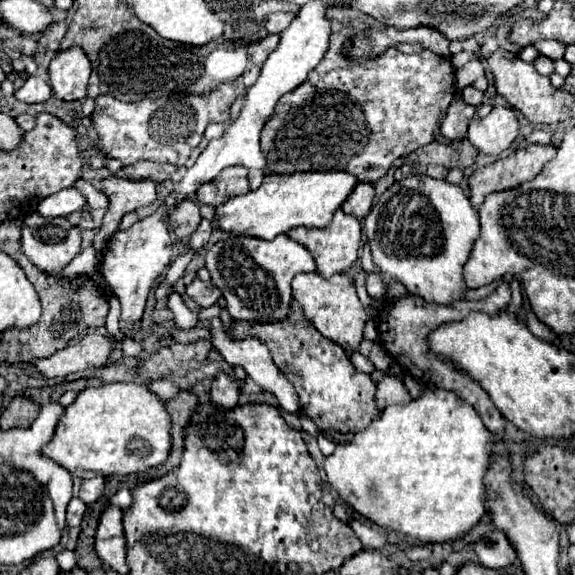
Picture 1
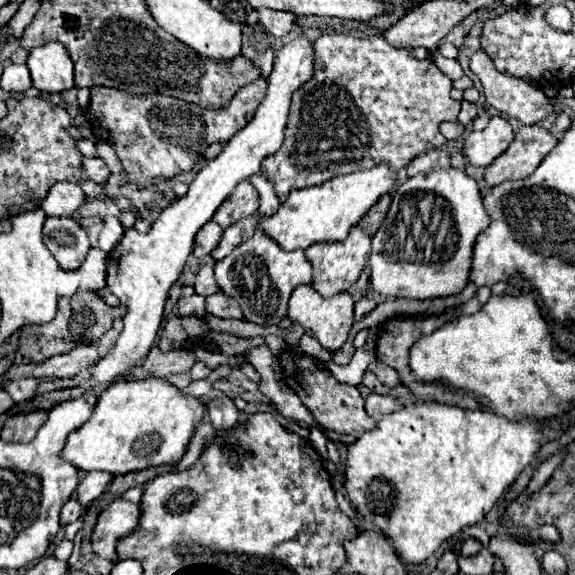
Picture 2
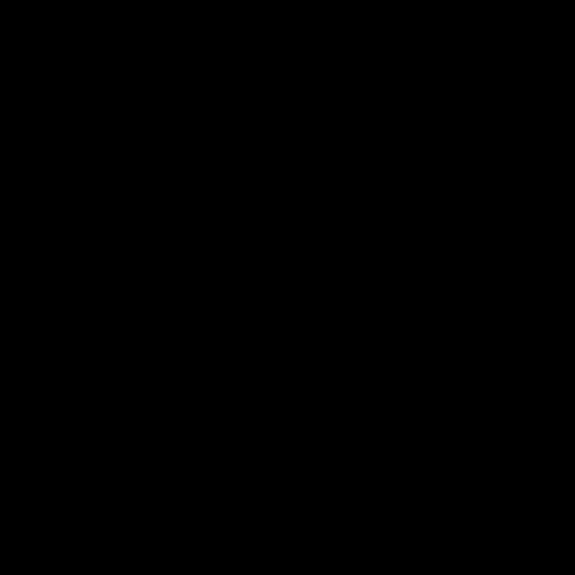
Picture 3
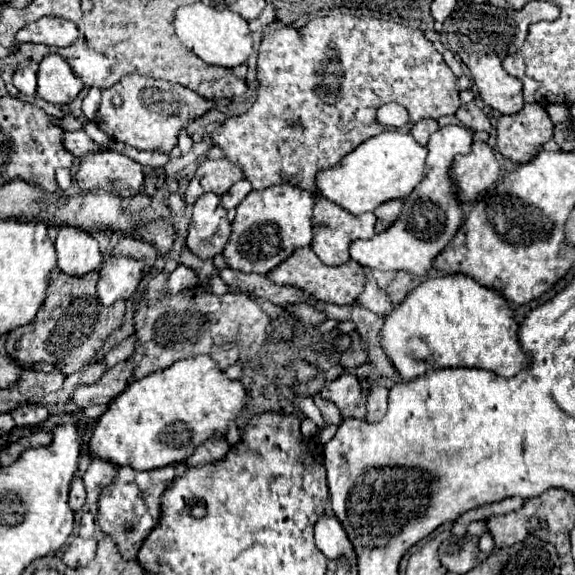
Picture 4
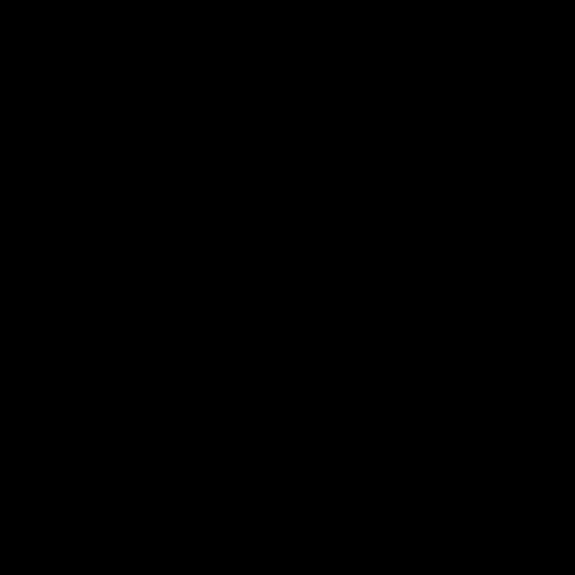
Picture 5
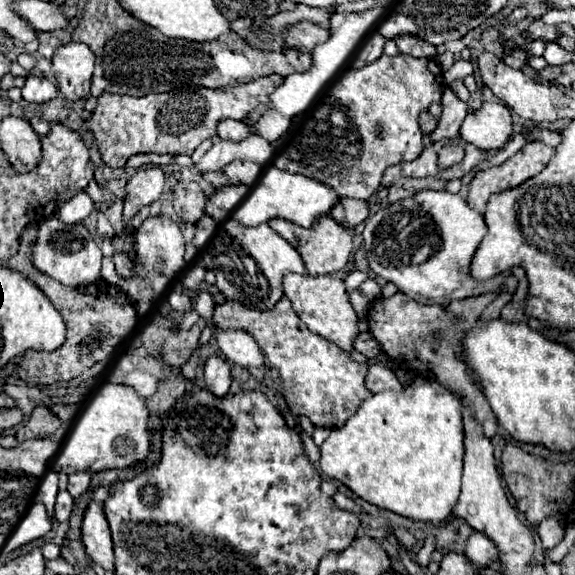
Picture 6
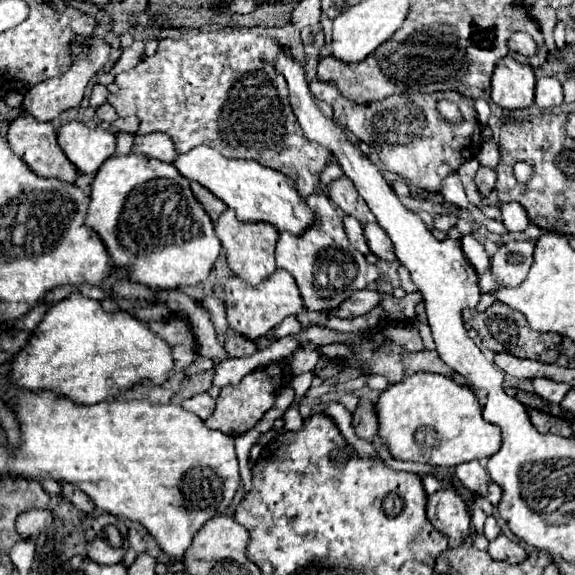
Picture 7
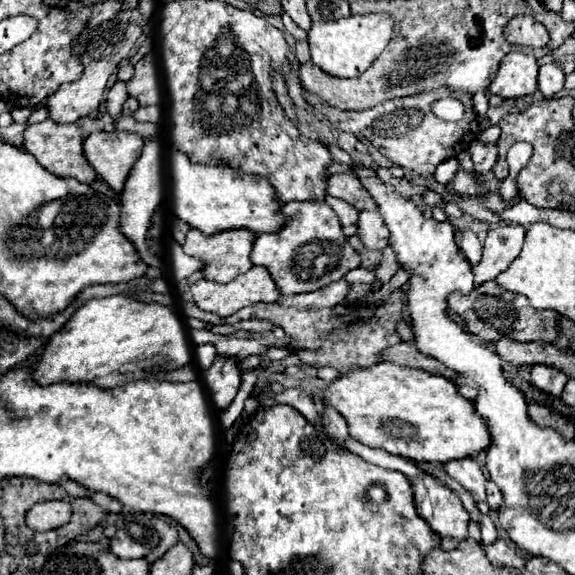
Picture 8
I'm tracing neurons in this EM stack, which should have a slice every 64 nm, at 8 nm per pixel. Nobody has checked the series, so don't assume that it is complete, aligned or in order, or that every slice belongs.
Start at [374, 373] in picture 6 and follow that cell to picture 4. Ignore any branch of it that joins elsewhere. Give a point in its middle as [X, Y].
[378, 396]

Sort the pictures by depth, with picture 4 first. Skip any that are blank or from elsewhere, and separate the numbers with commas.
4, 8, 7, 2, 1, 6

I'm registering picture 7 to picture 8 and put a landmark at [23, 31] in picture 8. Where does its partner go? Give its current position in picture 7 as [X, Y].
[14, 18]

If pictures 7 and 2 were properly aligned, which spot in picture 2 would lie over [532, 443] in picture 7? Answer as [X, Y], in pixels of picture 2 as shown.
[35, 452]

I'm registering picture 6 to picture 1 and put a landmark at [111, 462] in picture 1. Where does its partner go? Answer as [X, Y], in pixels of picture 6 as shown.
[99, 457]

